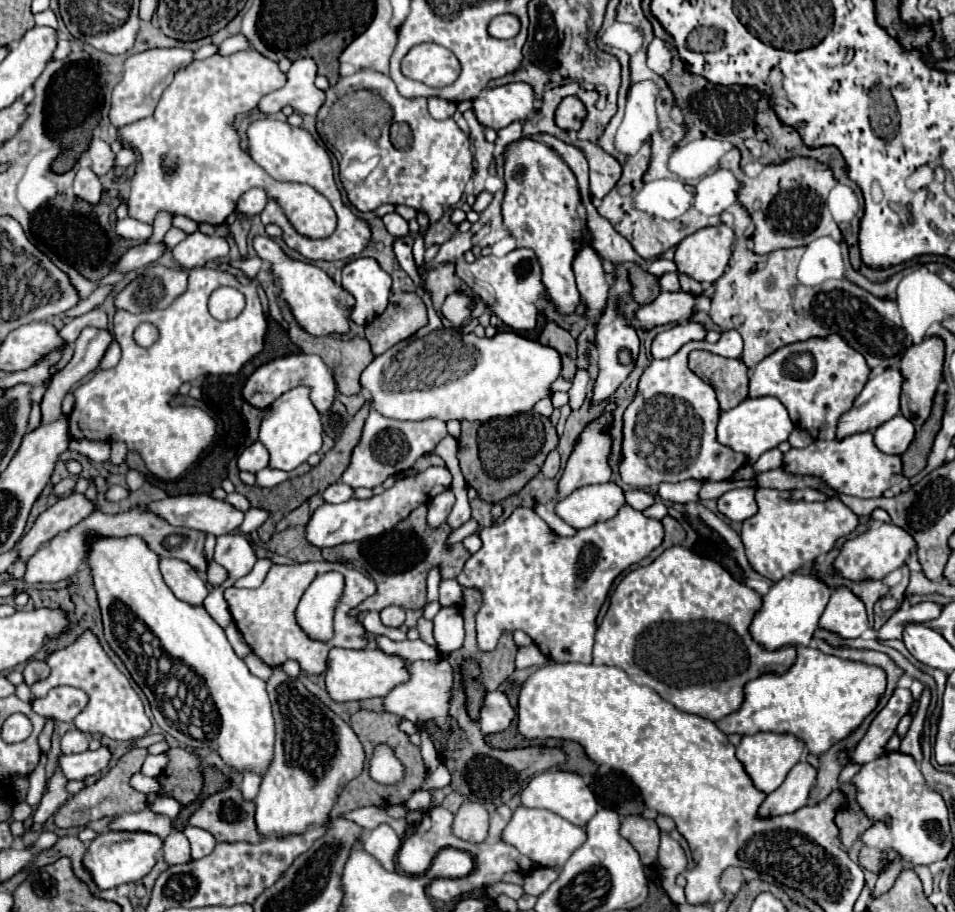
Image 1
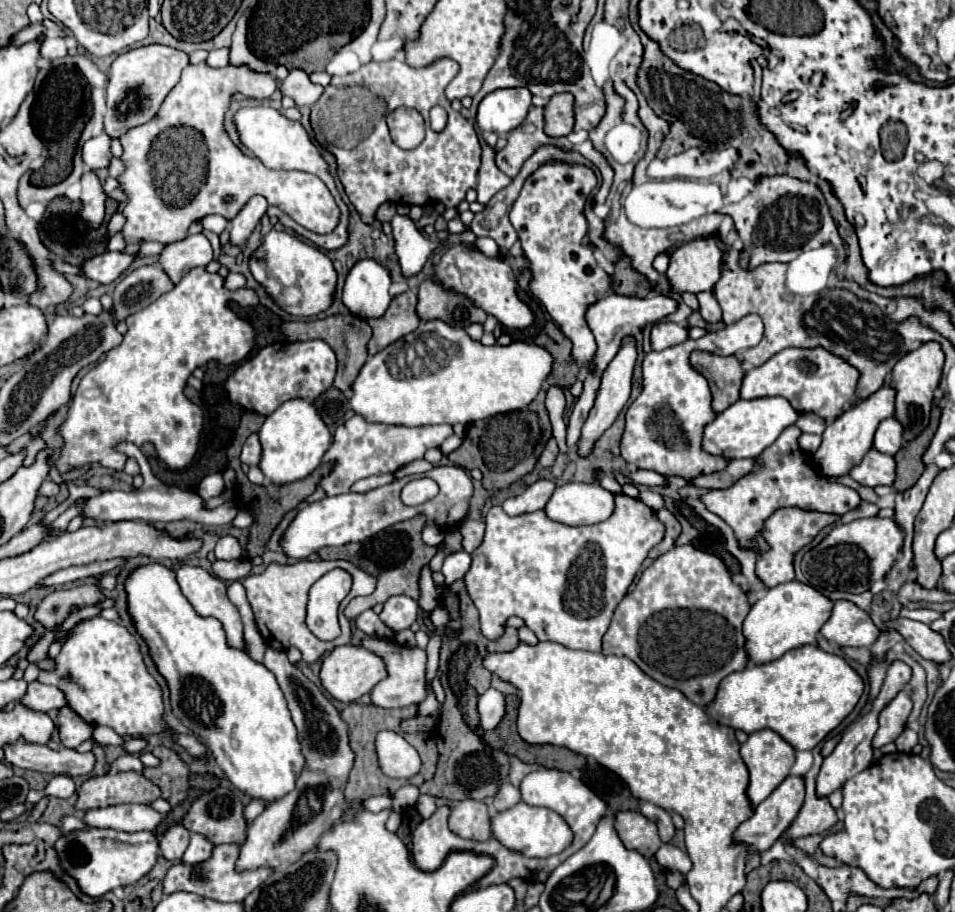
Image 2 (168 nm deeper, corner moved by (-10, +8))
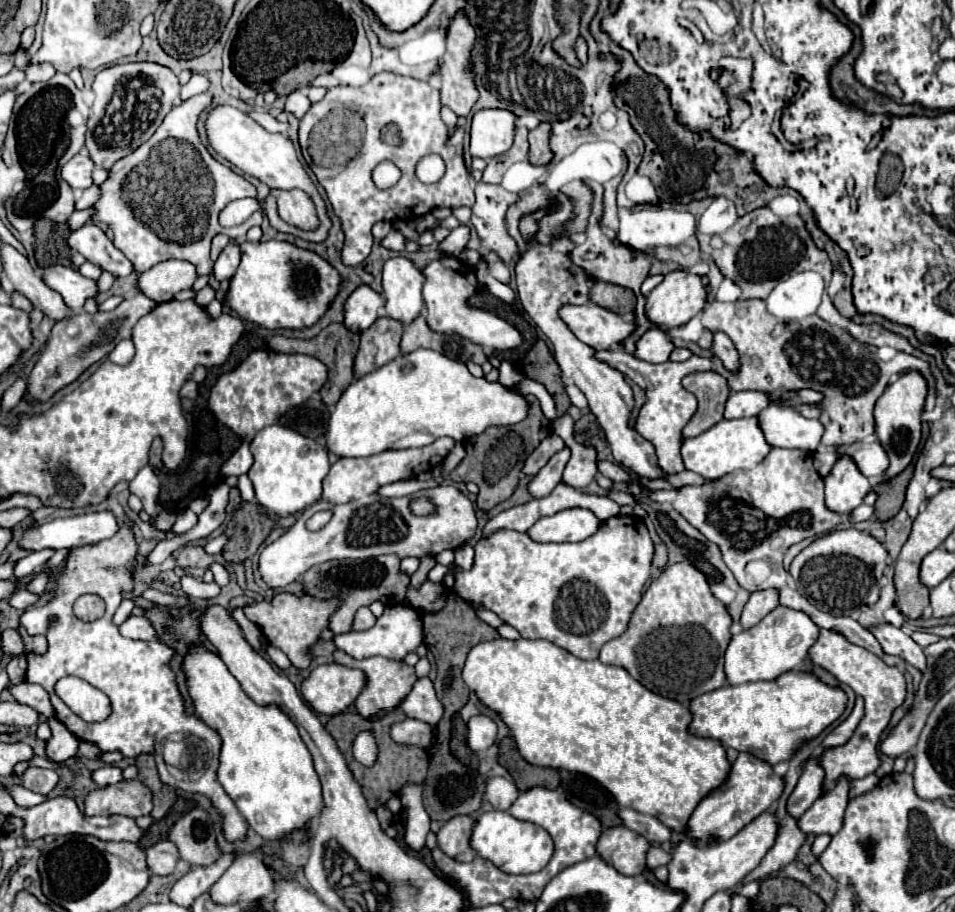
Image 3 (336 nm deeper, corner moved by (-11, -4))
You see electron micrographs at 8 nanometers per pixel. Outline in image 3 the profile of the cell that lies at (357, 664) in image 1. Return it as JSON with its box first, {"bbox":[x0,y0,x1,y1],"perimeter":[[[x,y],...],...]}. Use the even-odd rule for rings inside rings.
{"bbox":[301,664,365,716],"perimeter":[[[323,664],[311,670],[301,684],[301,696],[317,714],[335,716],[345,712],[365,686],[361,670],[339,664]]]}

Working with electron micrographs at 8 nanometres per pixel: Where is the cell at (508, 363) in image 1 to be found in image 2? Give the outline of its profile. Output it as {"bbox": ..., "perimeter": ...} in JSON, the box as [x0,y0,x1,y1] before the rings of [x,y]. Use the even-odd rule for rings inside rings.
{"bbox":[350,320,554,426],"perimeter":[[[444,320],[422,322],[412,334],[402,336],[382,352],[370,356],[352,384],[354,396],[350,406],[370,422],[400,424],[400,426],[426,426],[426,424],[470,424],[502,412],[512,412],[528,406],[542,390],[548,374],[552,372],[554,358],[534,342],[510,342],[508,346],[484,346],[472,340],[462,326],[452,326]]]}

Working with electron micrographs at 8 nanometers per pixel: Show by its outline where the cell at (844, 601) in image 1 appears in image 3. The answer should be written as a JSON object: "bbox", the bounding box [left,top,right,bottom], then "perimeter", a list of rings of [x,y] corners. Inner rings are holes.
{"bbox":[809,630,905,794],"perimeter":[[[829,630],[819,632],[817,642],[809,648],[809,660],[815,666],[821,666],[827,672],[831,672],[841,684],[847,684],[857,696],[863,696],[865,700],[865,714],[859,726],[855,728],[853,736],[843,746],[823,750],[823,754],[817,758],[817,764],[825,770],[821,794],[827,794],[837,786],[837,778],[865,778],[879,766],[877,742],[881,742],[893,710],[905,700],[905,672],[899,670],[899,666],[887,666],[879,656],[867,652],[865,648],[845,642],[841,634],[829,634]]]}

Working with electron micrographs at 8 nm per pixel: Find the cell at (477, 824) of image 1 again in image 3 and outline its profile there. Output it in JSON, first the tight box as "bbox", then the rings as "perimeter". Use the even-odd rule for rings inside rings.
{"bbox":[437,816,475,862],"perimeter":[[[457,816],[437,832],[437,846],[457,862],[471,862],[475,858],[473,850],[469,850],[469,826],[473,826],[471,816]]]}

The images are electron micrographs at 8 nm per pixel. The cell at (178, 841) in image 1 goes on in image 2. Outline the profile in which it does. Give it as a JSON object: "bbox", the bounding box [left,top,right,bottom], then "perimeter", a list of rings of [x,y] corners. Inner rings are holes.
{"bbox":[160,824,190,860],"perimeter":[[[182,824],[168,828],[160,840],[162,856],[166,860],[180,860],[188,848],[188,842],[190,842],[190,832]]]}

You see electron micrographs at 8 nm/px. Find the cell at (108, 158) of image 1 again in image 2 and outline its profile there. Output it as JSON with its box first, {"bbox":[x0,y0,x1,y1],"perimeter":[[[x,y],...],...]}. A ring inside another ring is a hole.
{"bbox":[82,134,112,170],"perimeter":[[[100,134],[82,146],[82,160],[84,160],[86,168],[98,170],[98,168],[106,168],[110,164],[110,160],[112,160],[110,142],[112,142],[112,138],[108,134]]]}

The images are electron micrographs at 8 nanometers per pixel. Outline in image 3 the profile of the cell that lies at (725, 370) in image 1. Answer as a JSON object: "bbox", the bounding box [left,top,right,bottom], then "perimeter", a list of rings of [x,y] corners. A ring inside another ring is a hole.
{"bbox":[681,372,729,438],"perimeter":[[[693,372],[681,380],[683,388],[693,392],[699,400],[699,410],[683,428],[683,438],[693,438],[723,420],[725,400],[729,396],[729,386],[717,372]]]}

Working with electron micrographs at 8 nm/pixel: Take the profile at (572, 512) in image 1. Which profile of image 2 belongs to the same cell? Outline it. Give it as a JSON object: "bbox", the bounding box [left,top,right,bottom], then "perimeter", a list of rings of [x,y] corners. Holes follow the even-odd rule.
{"bbox":[544,482,614,526],"perimeter":[[[572,482],[556,488],[544,510],[556,522],[568,526],[582,526],[608,520],[614,508],[614,494],[604,490],[600,484]]]}

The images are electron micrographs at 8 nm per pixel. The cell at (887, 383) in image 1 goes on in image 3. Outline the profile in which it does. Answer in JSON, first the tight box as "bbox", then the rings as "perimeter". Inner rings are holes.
{"bbox":[825,458,871,516],"perimeter":[[[841,458],[825,478],[825,506],[839,516],[849,516],[871,492],[867,478],[853,466],[853,460]]]}

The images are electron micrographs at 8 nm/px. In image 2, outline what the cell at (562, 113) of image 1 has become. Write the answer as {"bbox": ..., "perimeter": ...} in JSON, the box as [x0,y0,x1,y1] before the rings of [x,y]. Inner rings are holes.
{"bbox":[544,94,574,136],"perimeter":[[[572,94],[552,96],[546,104],[544,120],[548,136],[568,136],[574,128],[574,96]]]}

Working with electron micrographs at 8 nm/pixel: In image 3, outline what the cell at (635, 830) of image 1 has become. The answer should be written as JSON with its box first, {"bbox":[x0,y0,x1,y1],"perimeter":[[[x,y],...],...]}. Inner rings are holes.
{"bbox":[597,826,649,876],"perimeter":[[[625,826],[607,828],[597,840],[597,854],[625,876],[637,876],[645,870],[649,842]]]}

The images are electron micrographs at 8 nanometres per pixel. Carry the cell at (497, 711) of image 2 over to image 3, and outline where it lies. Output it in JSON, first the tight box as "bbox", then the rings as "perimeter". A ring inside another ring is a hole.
{"bbox":[467,716,497,752],"perimeter":[[[475,716],[467,722],[467,746],[473,752],[483,752],[487,748],[491,748],[495,744],[495,736],[497,736],[497,726],[489,716]],[[471,730],[471,736],[469,736]]]}

